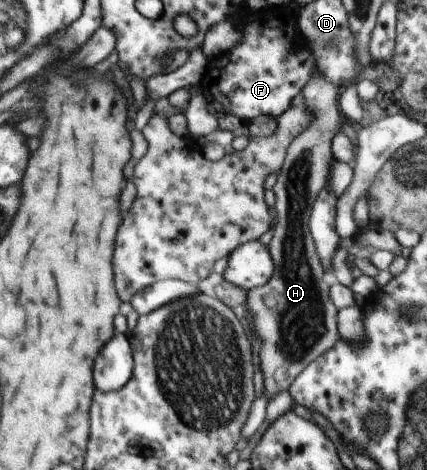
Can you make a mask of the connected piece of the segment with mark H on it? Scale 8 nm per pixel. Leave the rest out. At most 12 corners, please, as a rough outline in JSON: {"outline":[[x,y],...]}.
{"outline":[[316,71],[310,124],[274,185],[271,279],[246,292],[269,400],[340,339],[309,222],[340,94]]}

